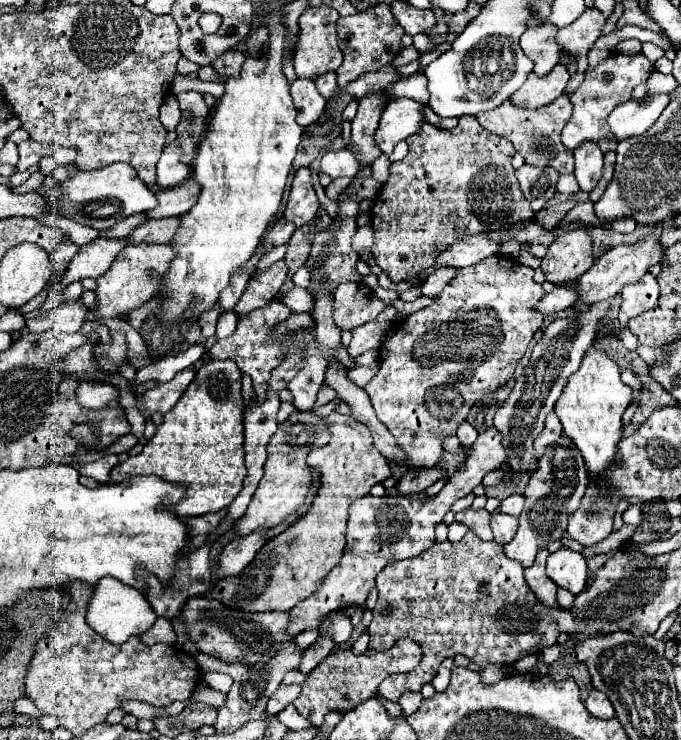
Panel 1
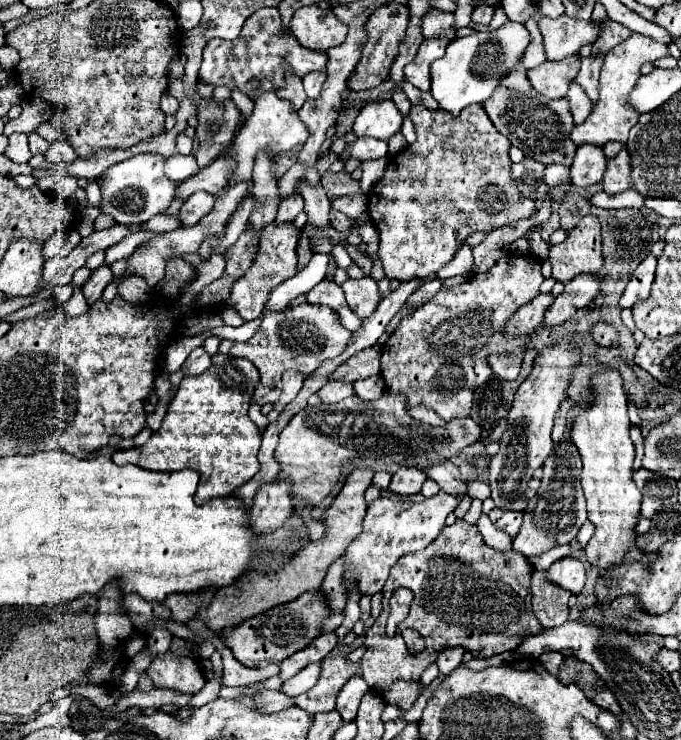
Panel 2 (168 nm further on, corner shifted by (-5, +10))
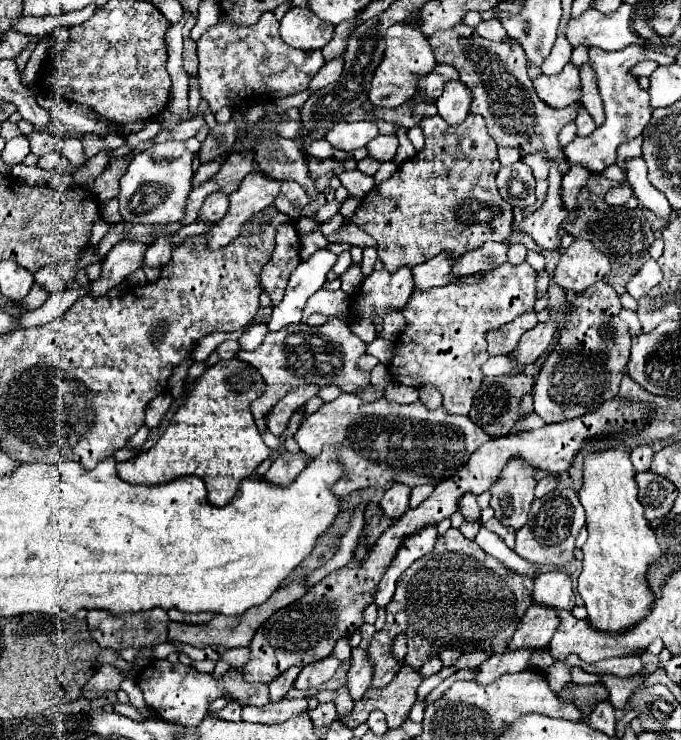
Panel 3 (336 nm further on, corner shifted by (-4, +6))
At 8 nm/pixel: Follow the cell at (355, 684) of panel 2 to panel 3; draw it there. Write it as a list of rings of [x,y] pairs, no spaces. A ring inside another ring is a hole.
[[[353,649],[353,663],[347,673],[347,689],[353,701],[359,701],[371,683],[371,663],[365,649]]]

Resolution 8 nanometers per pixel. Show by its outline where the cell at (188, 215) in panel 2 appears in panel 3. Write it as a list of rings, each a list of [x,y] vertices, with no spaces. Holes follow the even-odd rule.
[[[211,193],[205,201],[203,201],[203,205],[201,205],[201,209],[199,209],[199,217],[197,217],[197,221],[203,221],[203,223],[215,223],[215,221],[219,221],[219,217],[223,217],[223,213],[227,211],[227,195],[225,193]]]

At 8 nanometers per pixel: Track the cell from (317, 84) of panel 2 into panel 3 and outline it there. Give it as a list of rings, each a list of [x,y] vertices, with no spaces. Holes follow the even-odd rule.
[[[343,59],[325,63],[323,69],[311,79],[309,91],[315,93],[315,91],[319,91],[319,89],[323,89],[323,87],[327,87],[327,85],[331,85],[331,83],[335,83],[335,81],[341,77],[341,73],[343,73]]]

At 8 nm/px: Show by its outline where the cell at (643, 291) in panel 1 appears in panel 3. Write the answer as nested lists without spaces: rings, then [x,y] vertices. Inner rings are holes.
[[[649,259],[637,275],[633,275],[633,279],[627,283],[627,293],[639,301],[641,297],[645,297],[657,283],[661,281],[661,269],[657,265],[655,259]]]

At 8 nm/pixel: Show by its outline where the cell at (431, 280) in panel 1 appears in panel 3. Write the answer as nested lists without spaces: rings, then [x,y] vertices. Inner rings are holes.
[[[483,243],[477,249],[461,255],[459,261],[451,267],[453,275],[473,275],[479,271],[489,271],[507,261],[507,243]]]

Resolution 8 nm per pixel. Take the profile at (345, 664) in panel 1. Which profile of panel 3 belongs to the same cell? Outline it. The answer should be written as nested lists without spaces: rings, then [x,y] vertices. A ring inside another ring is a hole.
[[[281,699],[277,703],[267,703],[263,707],[247,705],[243,707],[243,721],[251,723],[283,723],[293,715],[307,711],[307,699]]]

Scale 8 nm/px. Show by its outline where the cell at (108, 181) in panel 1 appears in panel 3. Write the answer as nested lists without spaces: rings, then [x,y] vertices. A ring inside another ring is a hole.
[[[165,141],[135,155],[129,165],[129,171],[121,179],[121,191],[117,197],[123,221],[143,225],[179,221],[183,217],[185,201],[191,191],[193,157],[195,155],[185,149],[183,141]]]

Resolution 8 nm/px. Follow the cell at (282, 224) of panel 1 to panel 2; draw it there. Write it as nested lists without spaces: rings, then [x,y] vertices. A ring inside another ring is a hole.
[[[292,193],[288,197],[284,197],[280,201],[280,207],[278,207],[278,215],[276,215],[276,223],[286,223],[286,221],[292,221],[300,211],[304,209],[304,201],[302,201],[302,195],[300,193]]]

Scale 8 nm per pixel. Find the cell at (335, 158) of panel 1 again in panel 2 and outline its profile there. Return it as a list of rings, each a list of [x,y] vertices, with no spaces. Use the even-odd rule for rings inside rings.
[[[358,137],[350,145],[350,157],[356,157],[360,161],[380,159],[380,157],[386,157],[386,153],[388,153],[388,143],[372,137]]]

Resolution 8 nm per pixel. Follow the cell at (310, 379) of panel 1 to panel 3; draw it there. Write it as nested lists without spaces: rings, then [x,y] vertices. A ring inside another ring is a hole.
[[[329,319],[327,323],[313,327],[307,323],[301,323],[301,345],[287,343],[293,335],[291,327],[283,327],[281,331],[273,331],[265,335],[265,341],[255,351],[237,351],[235,357],[241,361],[253,365],[265,381],[265,393],[257,397],[251,403],[253,417],[263,417],[289,389],[315,383],[319,387],[325,385],[337,385],[345,393],[355,393],[369,385],[369,373],[363,373],[355,369],[355,363],[361,353],[365,353],[365,343],[353,335],[345,321],[341,319]]]

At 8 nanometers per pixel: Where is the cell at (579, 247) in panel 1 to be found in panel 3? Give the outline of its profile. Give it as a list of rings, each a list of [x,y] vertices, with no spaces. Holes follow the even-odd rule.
[[[575,239],[557,263],[553,281],[565,291],[583,293],[583,289],[609,275],[609,259],[587,239]]]

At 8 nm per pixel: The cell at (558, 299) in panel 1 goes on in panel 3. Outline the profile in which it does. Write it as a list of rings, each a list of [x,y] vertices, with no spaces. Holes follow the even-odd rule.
[[[529,311],[529,313],[519,315],[515,321],[487,333],[489,355],[507,355],[507,353],[511,353],[519,345],[519,339],[523,337],[523,333],[537,323],[537,317],[539,315],[535,311]]]

